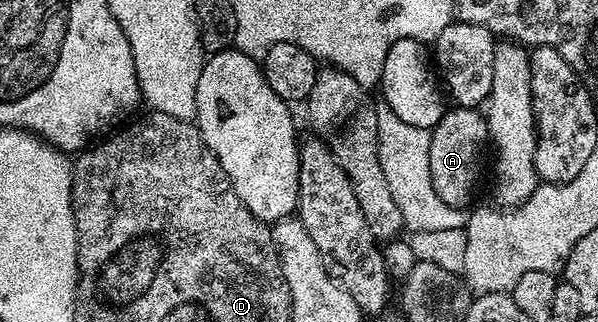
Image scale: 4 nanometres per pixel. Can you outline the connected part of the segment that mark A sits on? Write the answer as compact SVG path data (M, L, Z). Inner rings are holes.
M451 107L431 129L429 139L429 176L433 190L450 207L470 206L471 196L479 185L479 172L483 169L483 148L489 145L485 116L478 108Z

